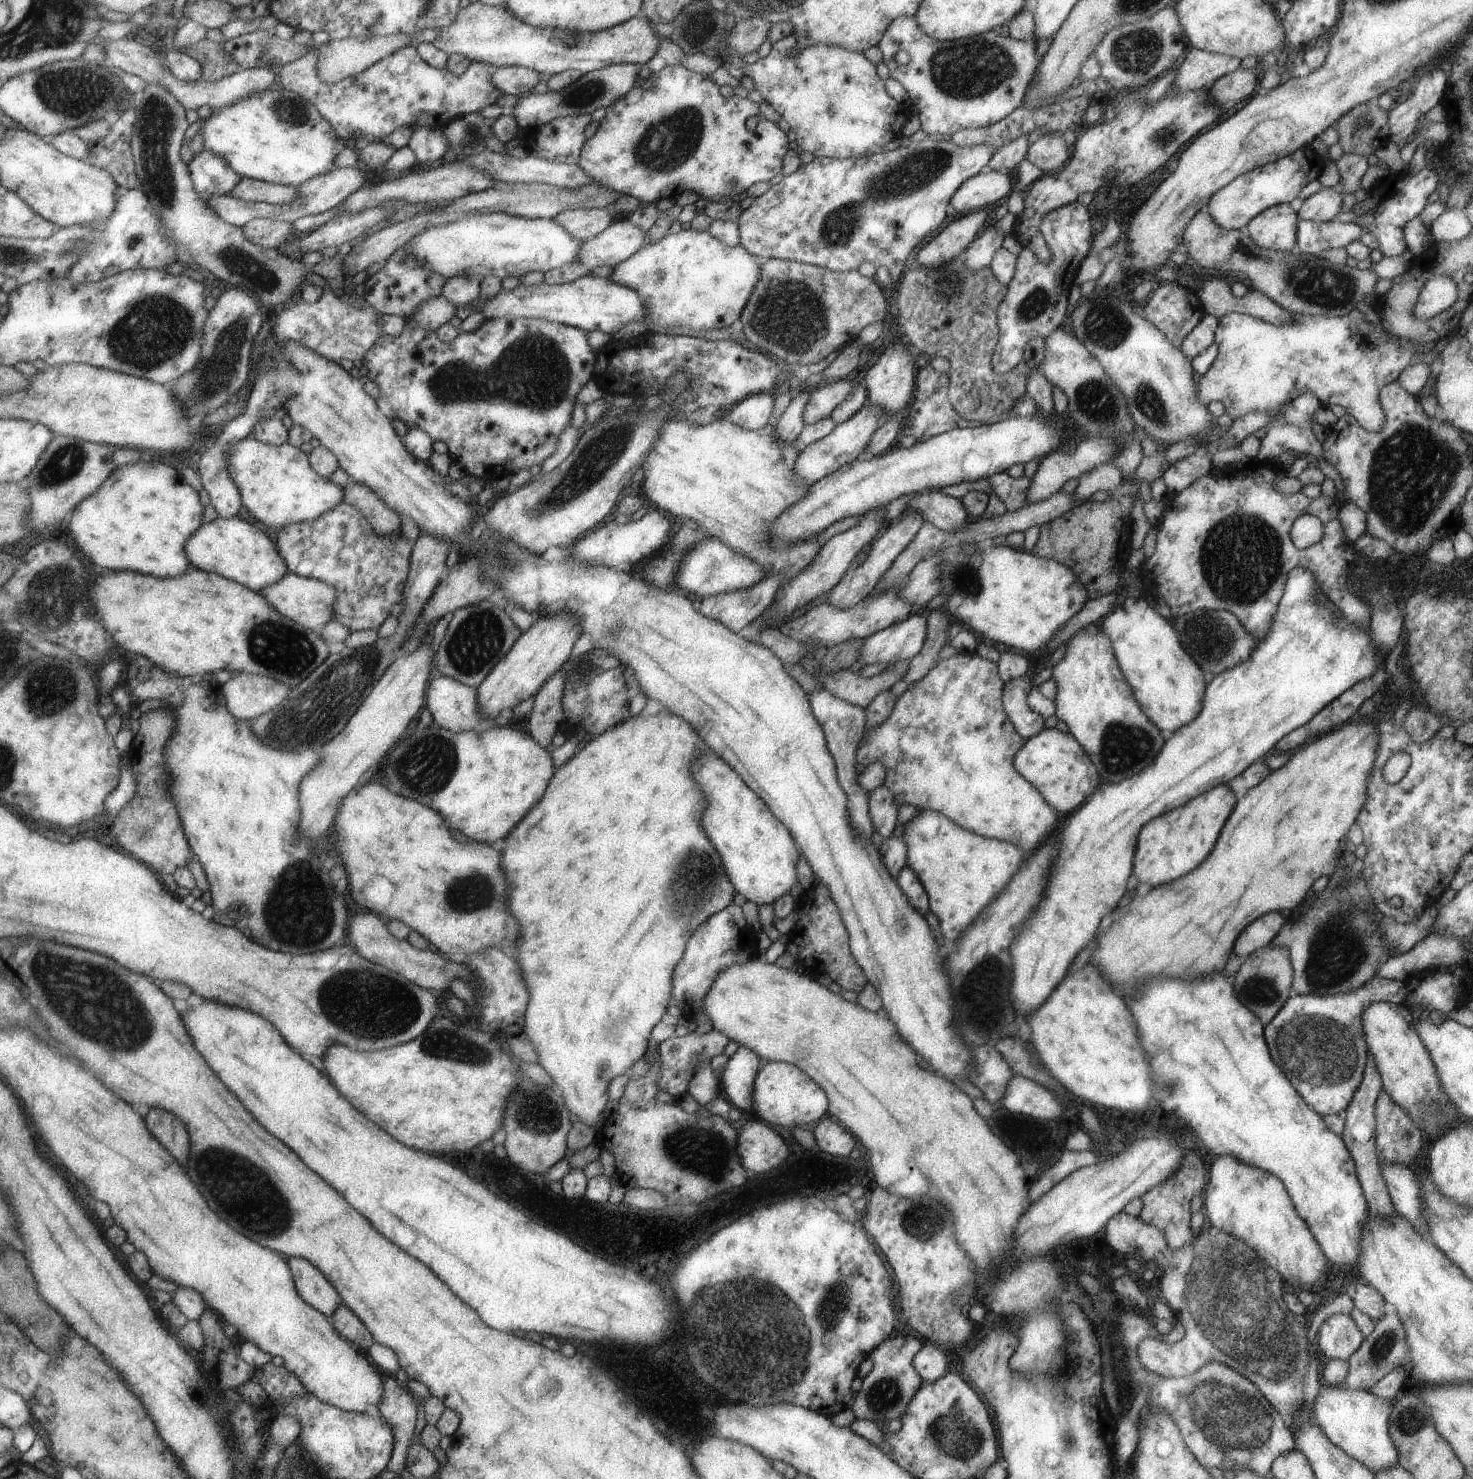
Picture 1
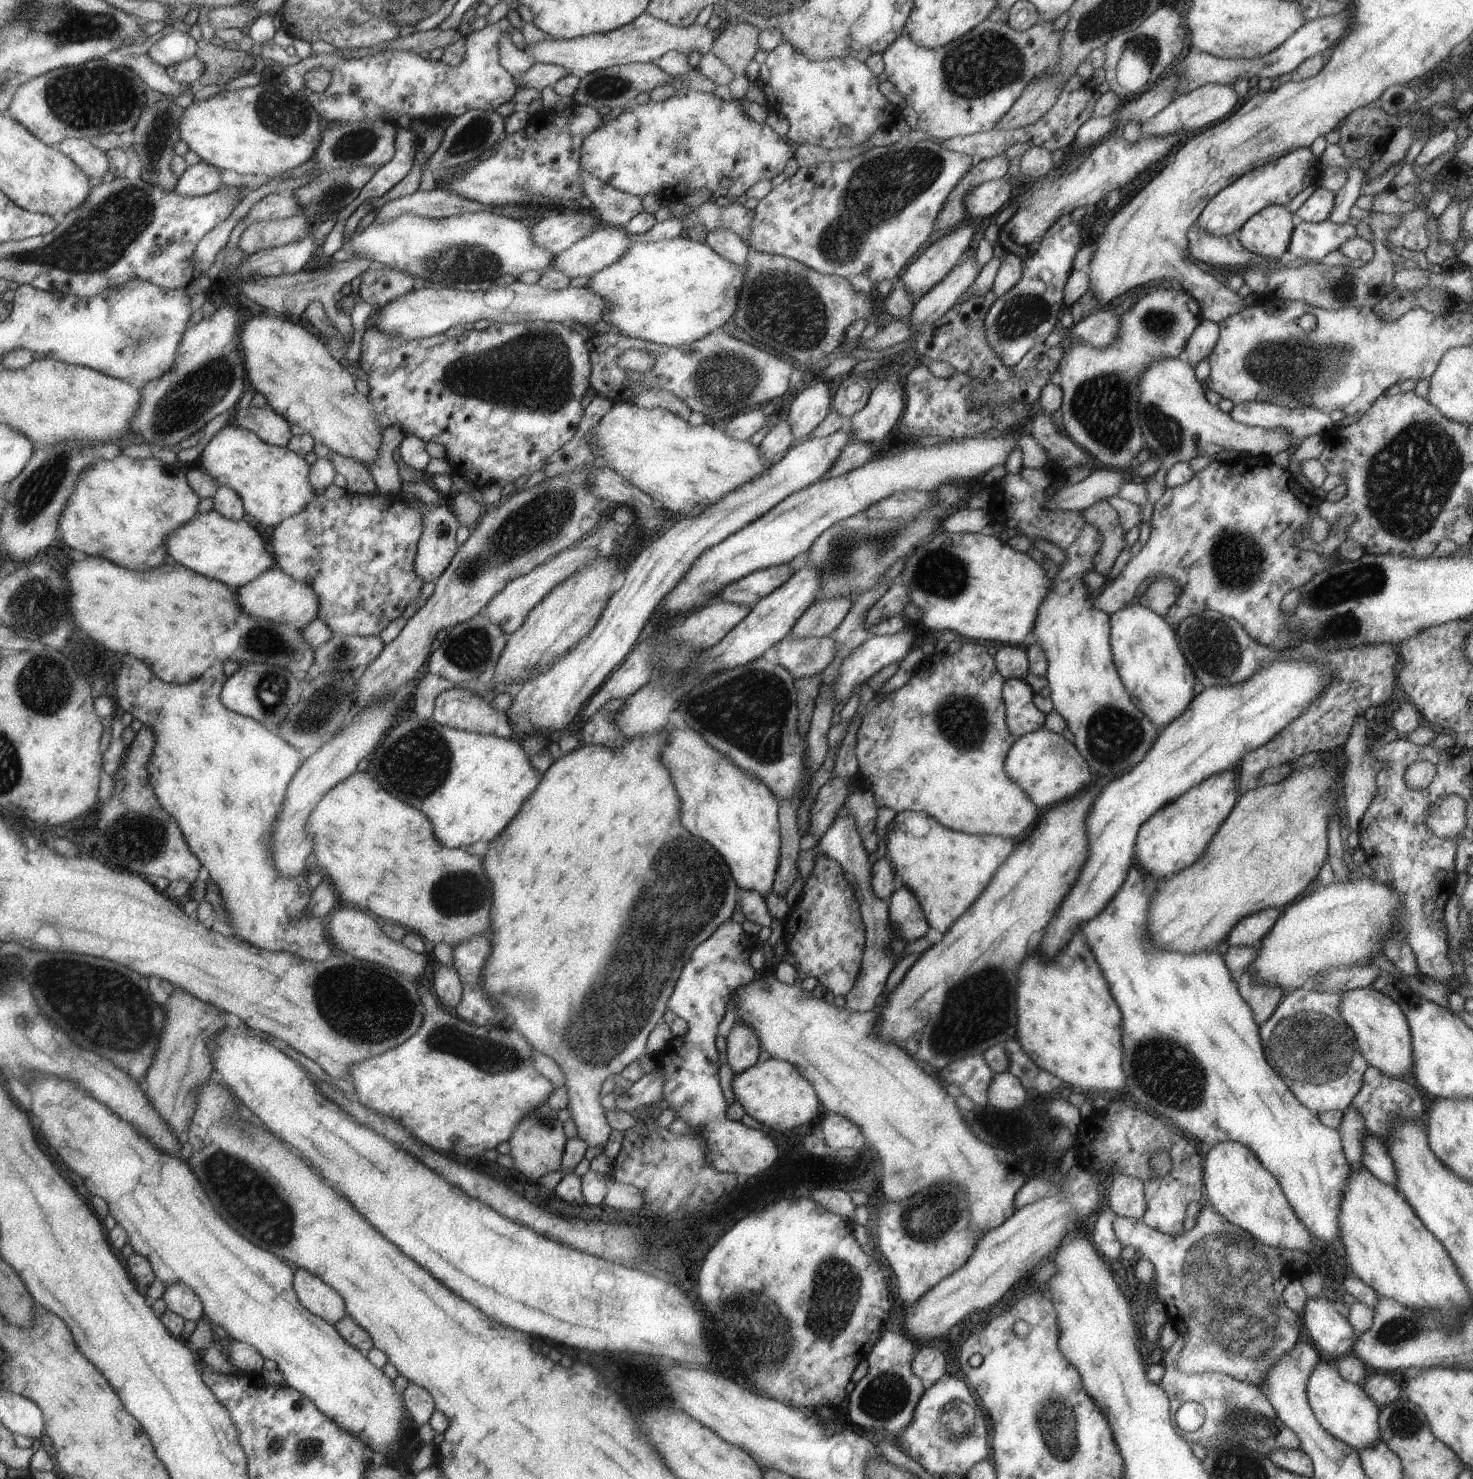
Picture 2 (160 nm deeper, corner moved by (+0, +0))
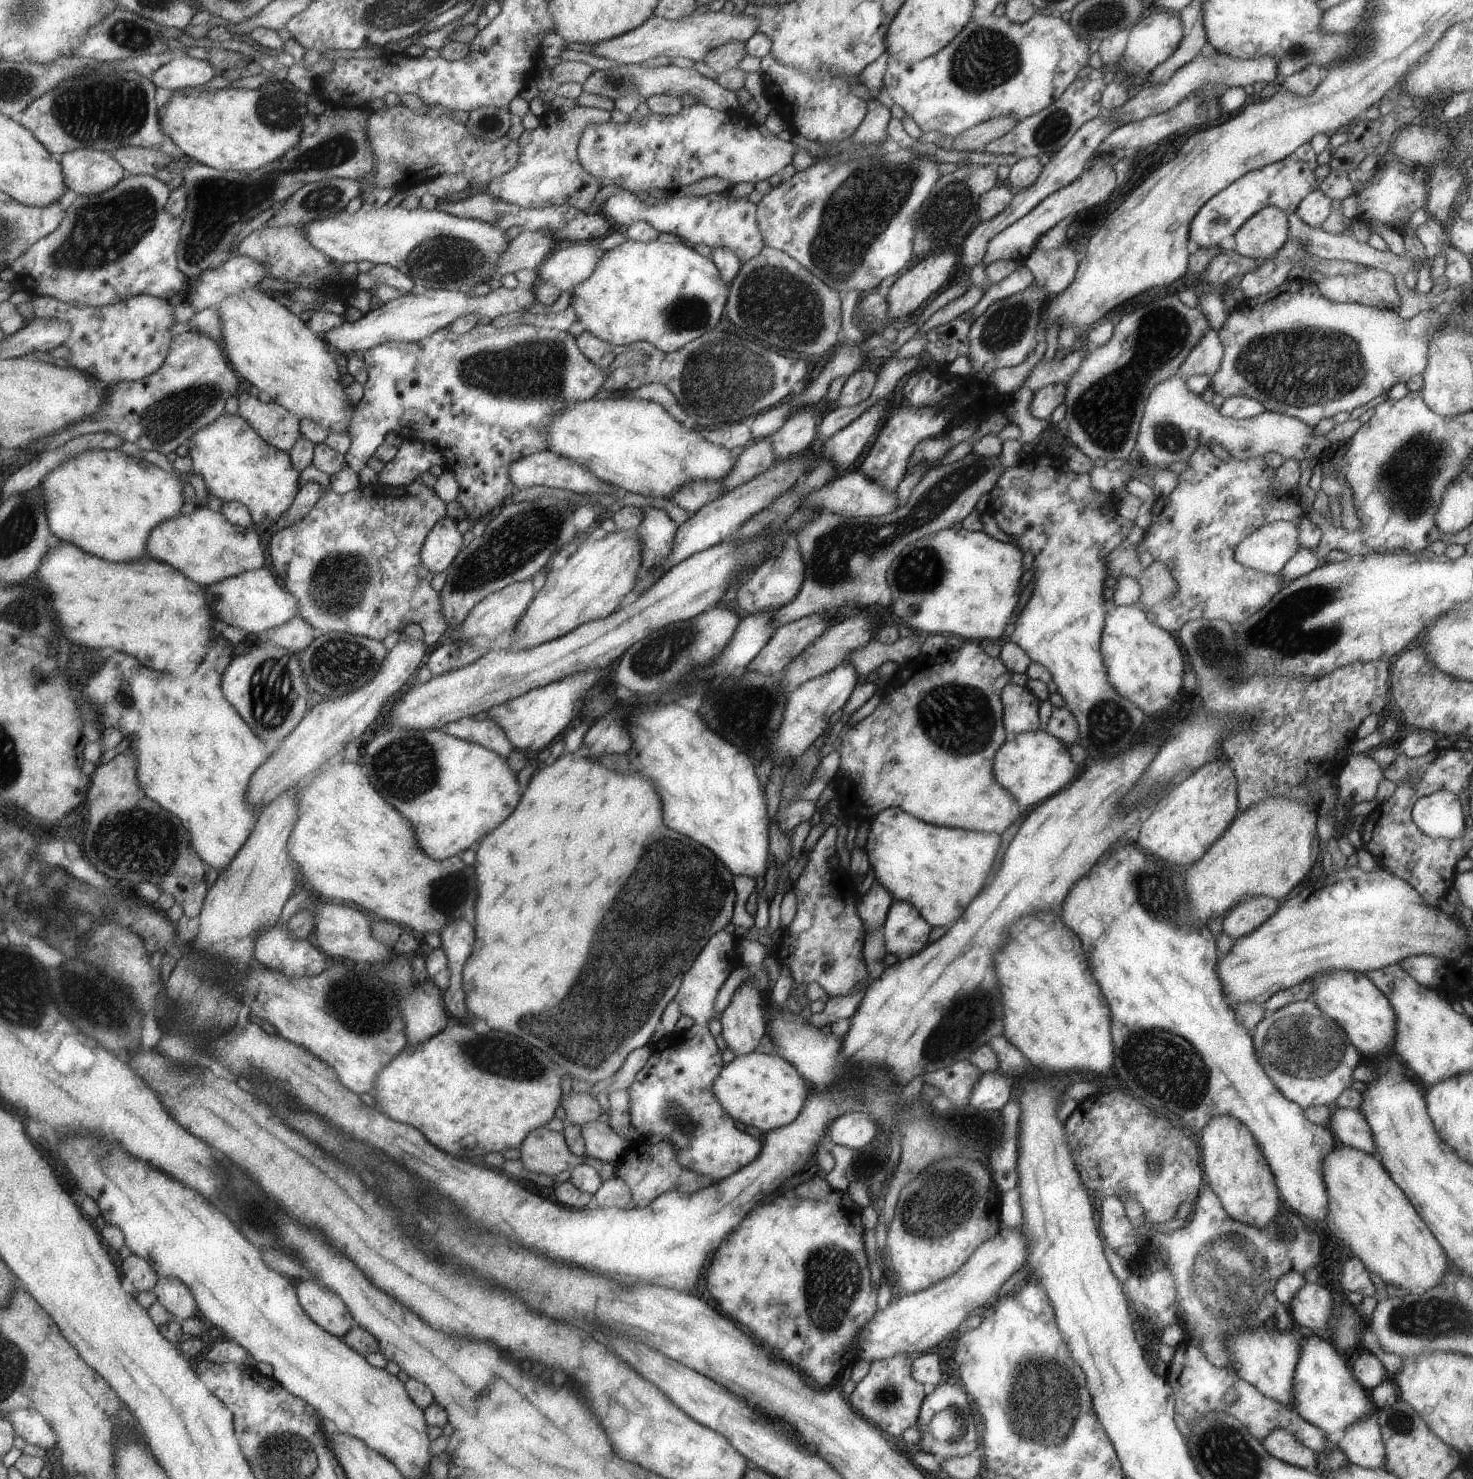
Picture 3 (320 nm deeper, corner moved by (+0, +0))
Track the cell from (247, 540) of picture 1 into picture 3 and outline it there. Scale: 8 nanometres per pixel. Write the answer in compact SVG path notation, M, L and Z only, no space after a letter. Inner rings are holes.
M207 506L160 522L149 535L146 550L149 556L170 564L204 587L255 570L263 564L255 531L238 527L222 511L214 512Z

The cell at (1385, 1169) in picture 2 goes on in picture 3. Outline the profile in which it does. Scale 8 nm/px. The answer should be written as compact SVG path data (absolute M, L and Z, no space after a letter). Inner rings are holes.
M1336 1105L1330 1109L1332 1112L1328 1124L1336 1140L1379 1159L1374 1152L1375 1145L1369 1125L1360 1110Z

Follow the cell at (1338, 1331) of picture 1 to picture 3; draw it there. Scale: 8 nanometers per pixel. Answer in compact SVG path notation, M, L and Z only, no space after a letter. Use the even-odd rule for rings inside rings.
M1306 1282L1288 1302L1292 1319L1313 1333L1324 1334L1330 1313L1331 1297L1322 1285Z

